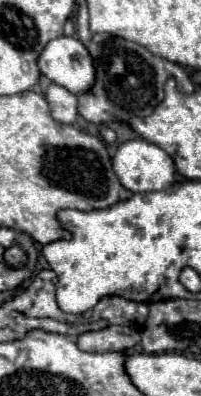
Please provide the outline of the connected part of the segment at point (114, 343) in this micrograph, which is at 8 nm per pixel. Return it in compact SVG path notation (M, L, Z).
M106 327L100 331L90 331L78 337L78 347L82 351L92 351L92 353L102 353L102 351L126 351L132 349L134 345L140 343L138 332L120 333L118 327Z

